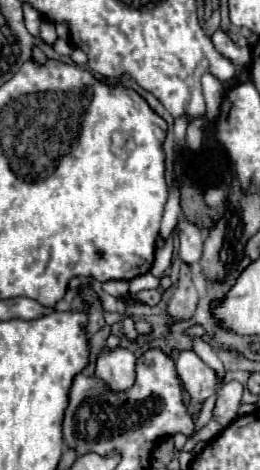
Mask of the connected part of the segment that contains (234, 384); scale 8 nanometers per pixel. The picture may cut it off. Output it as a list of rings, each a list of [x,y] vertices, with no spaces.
[[[230,381],[222,387],[222,391],[218,393],[216,399],[216,407],[214,407],[214,417],[218,417],[218,421],[226,427],[230,421],[234,421],[238,405],[240,405],[240,397],[242,397],[242,385],[238,381]]]

